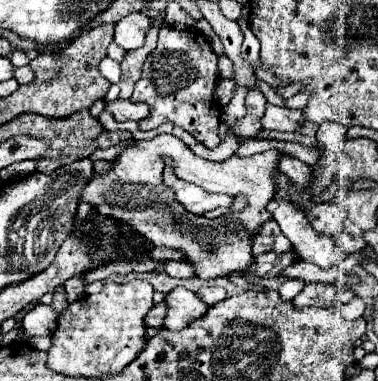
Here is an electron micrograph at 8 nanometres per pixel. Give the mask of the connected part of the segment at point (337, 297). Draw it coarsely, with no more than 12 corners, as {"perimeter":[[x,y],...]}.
{"perimeter":[[307,284],[295,298],[303,306],[335,306],[353,298],[351,288]]}

